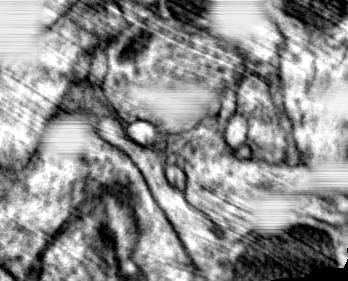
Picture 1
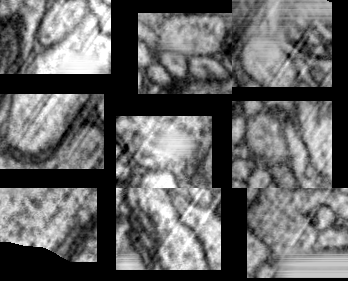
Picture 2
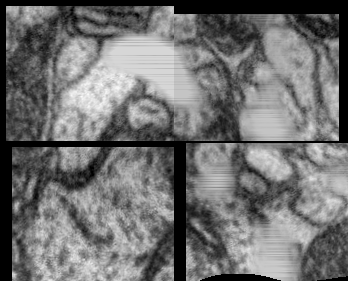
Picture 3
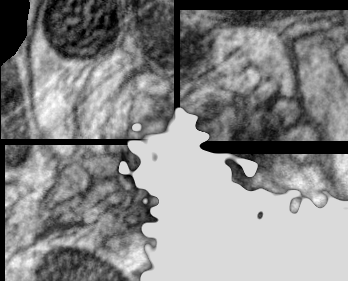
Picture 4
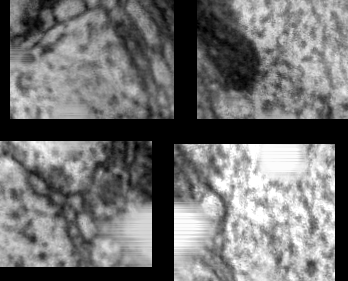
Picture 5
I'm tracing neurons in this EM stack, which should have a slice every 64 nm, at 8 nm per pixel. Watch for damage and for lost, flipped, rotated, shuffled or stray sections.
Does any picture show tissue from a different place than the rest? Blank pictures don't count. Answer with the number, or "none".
5

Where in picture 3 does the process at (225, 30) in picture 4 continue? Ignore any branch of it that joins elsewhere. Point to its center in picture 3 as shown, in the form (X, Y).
(177, 23)

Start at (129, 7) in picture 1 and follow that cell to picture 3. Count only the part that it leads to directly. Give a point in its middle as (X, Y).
(193, 57)

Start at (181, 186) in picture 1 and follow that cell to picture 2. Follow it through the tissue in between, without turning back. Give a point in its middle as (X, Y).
(201, 196)

